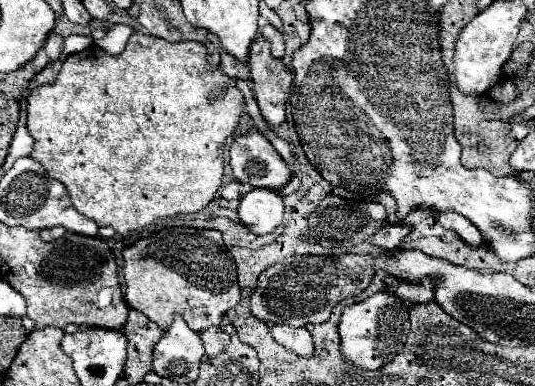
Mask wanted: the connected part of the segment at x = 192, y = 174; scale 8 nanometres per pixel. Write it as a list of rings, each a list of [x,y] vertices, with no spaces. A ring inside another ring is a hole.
[[[134,32],[124,48],[122,54],[110,56],[98,46],[92,46],[88,50],[82,50],[78,54],[72,54],[64,60],[56,82],[38,86],[32,90],[28,96],[28,132],[36,140],[32,158],[44,166],[50,178],[62,182],[72,198],[74,208],[94,220],[100,228],[102,226],[112,226],[118,234],[128,234],[132,230],[150,226],[158,218],[168,218],[168,216],[178,216],[178,214],[192,214],[202,210],[218,192],[222,184],[222,174],[224,174],[224,144],[226,138],[234,134],[240,118],[244,114],[244,96],[242,92],[234,86],[234,78],[226,76],[220,68],[210,68],[206,60],[206,46],[200,42],[166,42],[156,36],[140,34]]]

